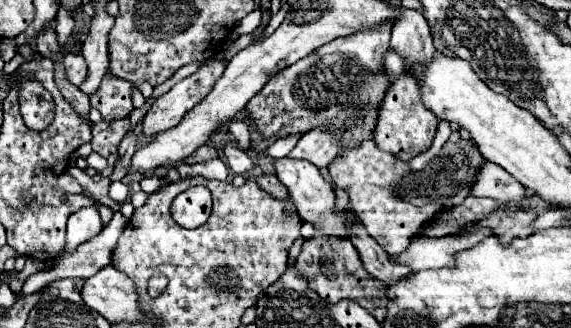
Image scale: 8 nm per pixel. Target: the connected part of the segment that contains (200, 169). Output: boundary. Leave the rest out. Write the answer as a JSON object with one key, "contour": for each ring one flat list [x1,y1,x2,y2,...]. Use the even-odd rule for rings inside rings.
{"contour":[[219,158,199,162,199,164,177,162,175,166,177,166,177,170,183,178,185,176,205,176,205,178,215,178,215,180,221,180,221,182,227,182,227,178,229,178,229,168]]}

